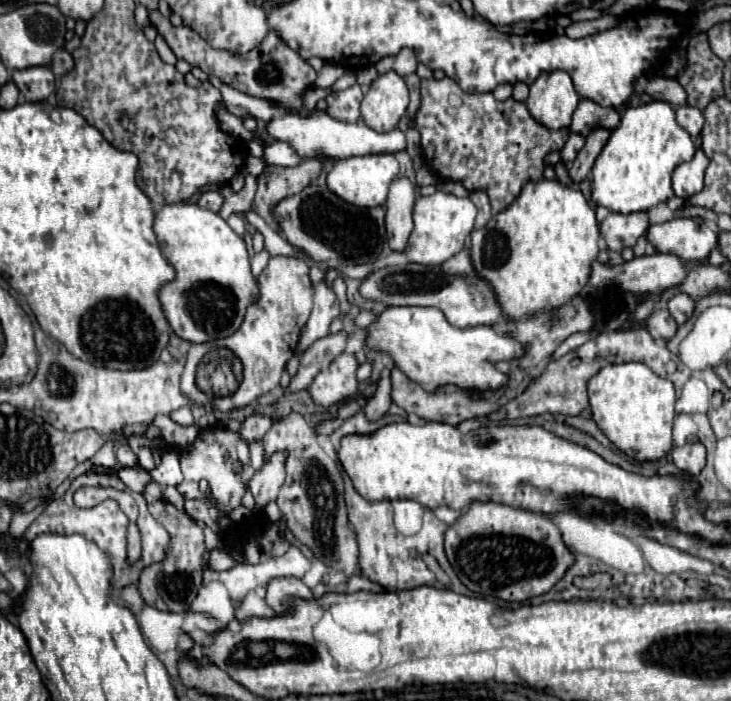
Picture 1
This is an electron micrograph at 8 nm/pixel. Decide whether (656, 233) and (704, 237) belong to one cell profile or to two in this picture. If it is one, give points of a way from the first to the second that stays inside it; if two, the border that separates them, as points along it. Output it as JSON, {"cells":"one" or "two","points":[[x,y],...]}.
{"cells":"one","points":[[670,236]]}

